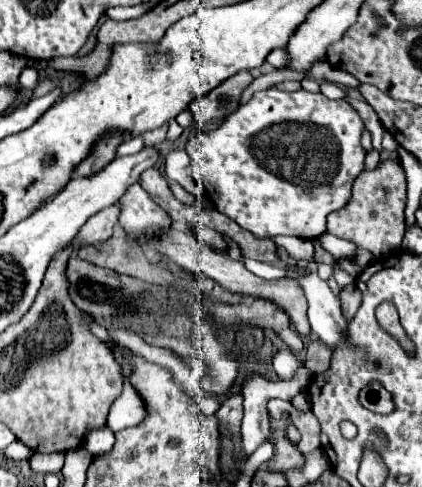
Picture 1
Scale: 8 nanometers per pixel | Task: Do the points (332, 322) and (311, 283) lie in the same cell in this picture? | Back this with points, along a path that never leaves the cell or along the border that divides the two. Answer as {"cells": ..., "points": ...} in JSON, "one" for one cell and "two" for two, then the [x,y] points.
{"cells":"one","points":[[325,320]]}

